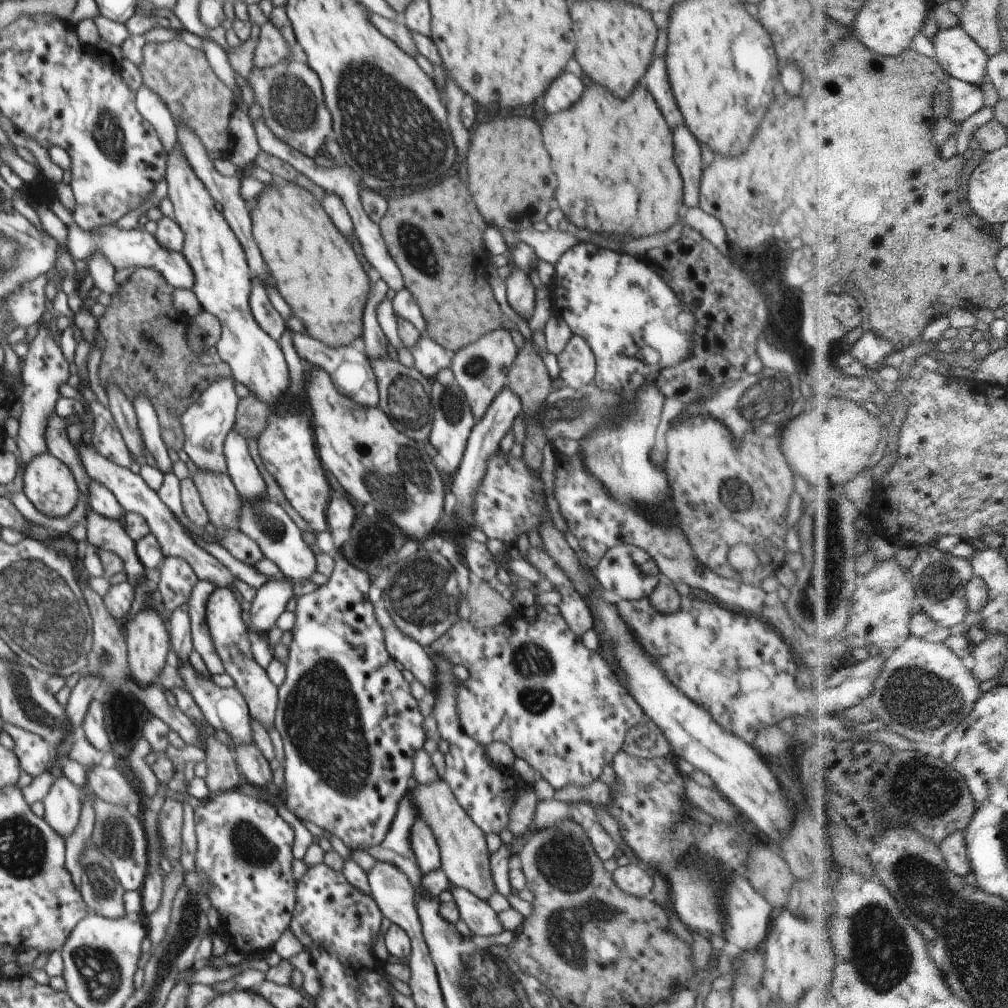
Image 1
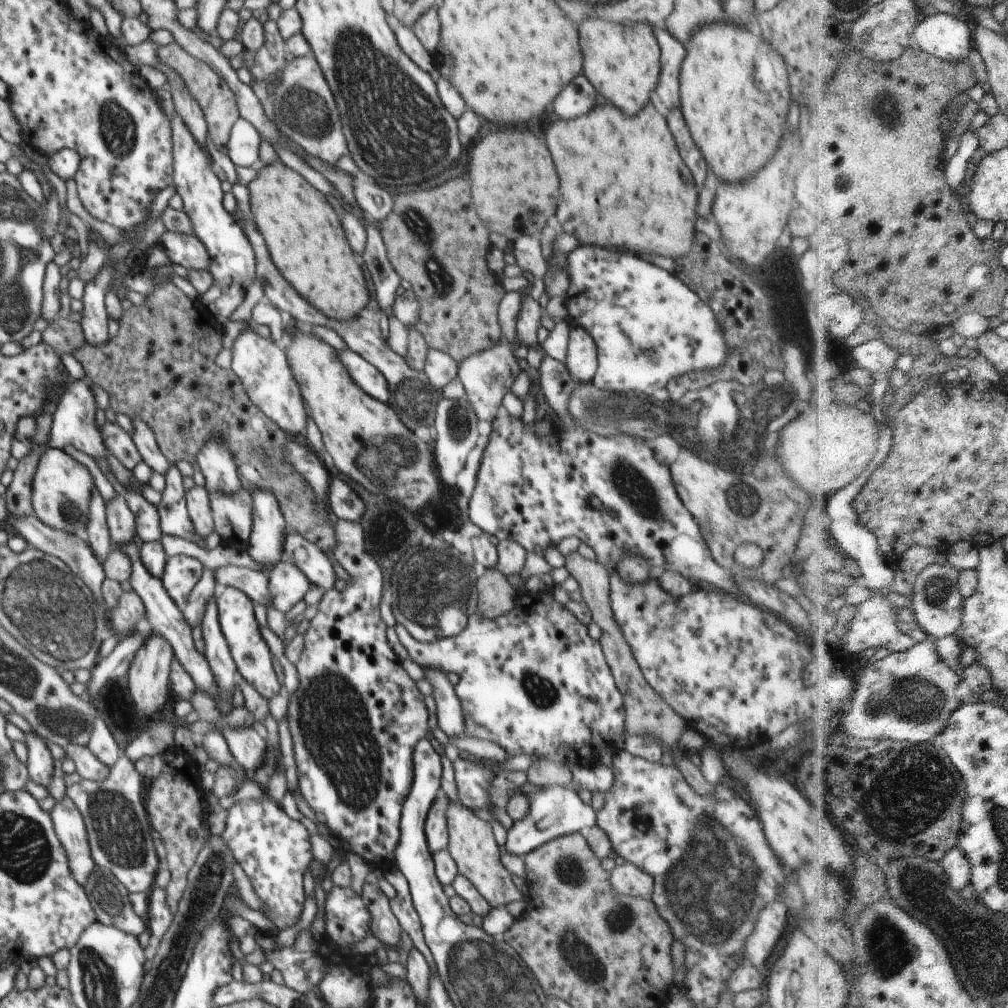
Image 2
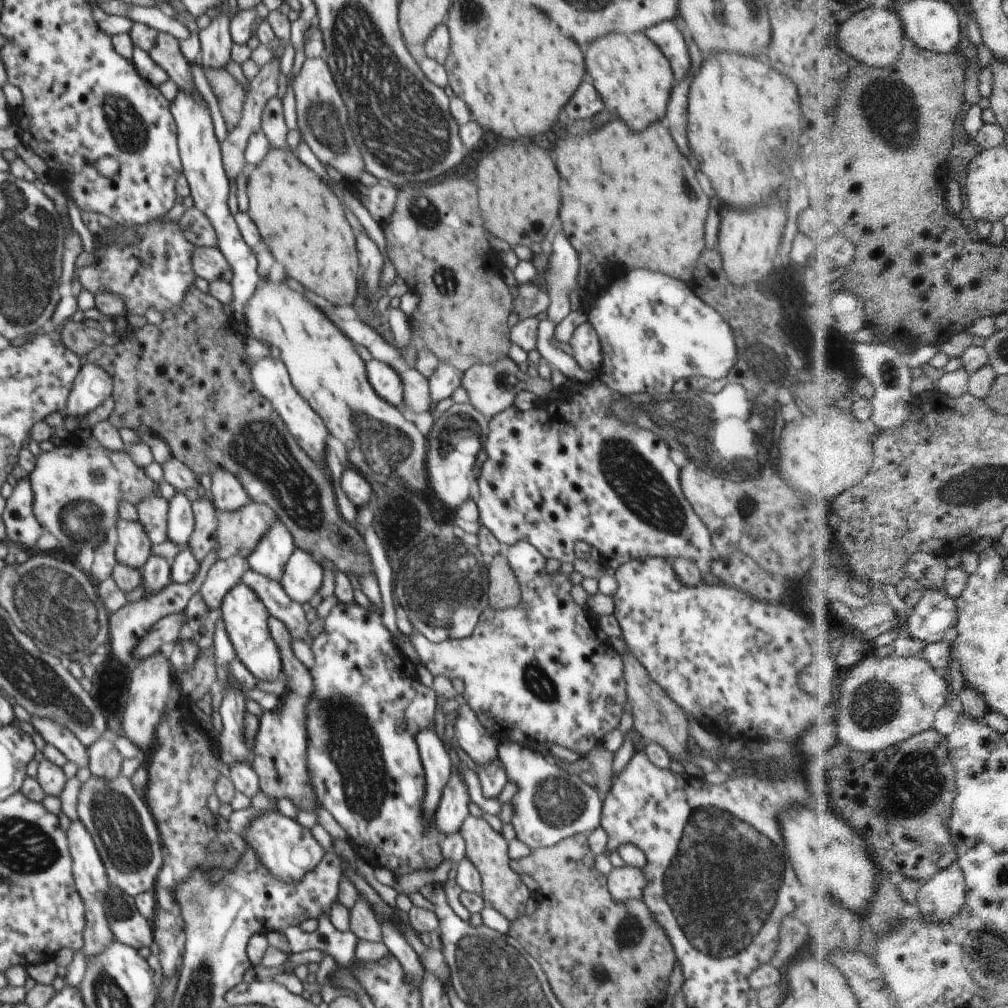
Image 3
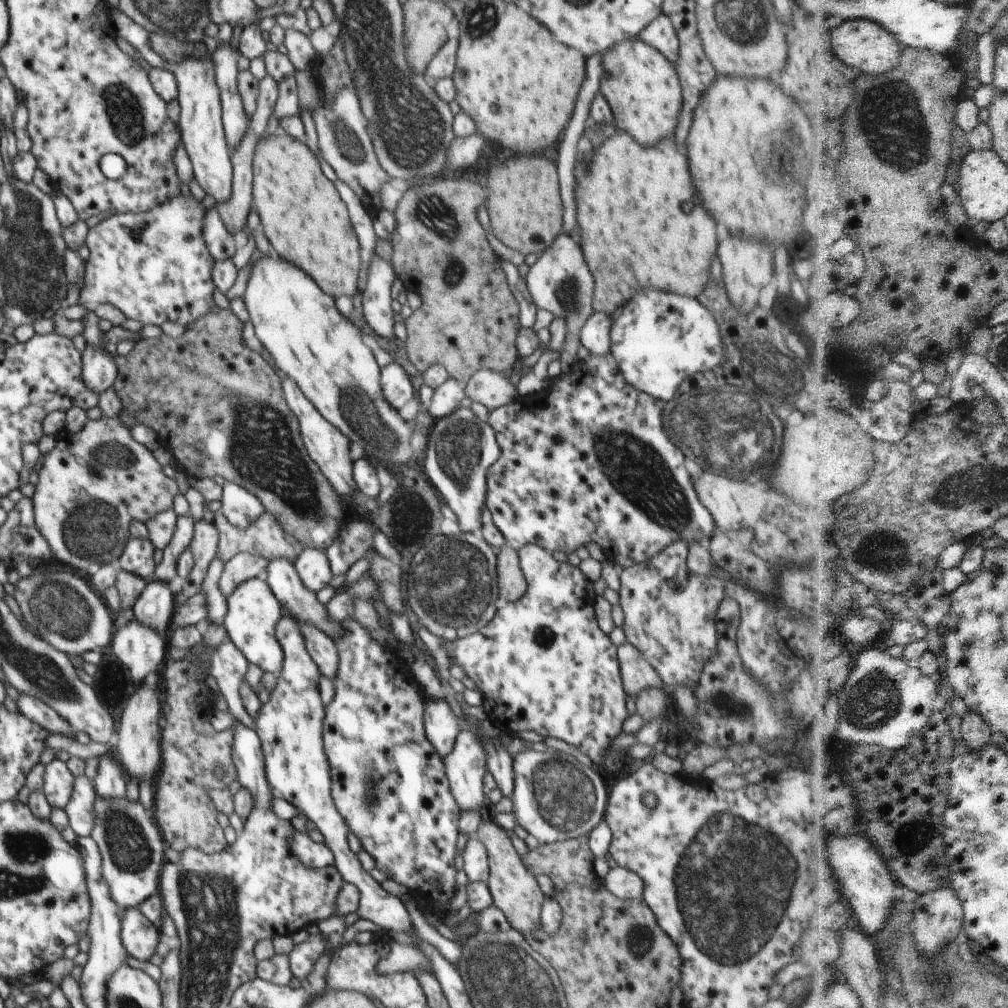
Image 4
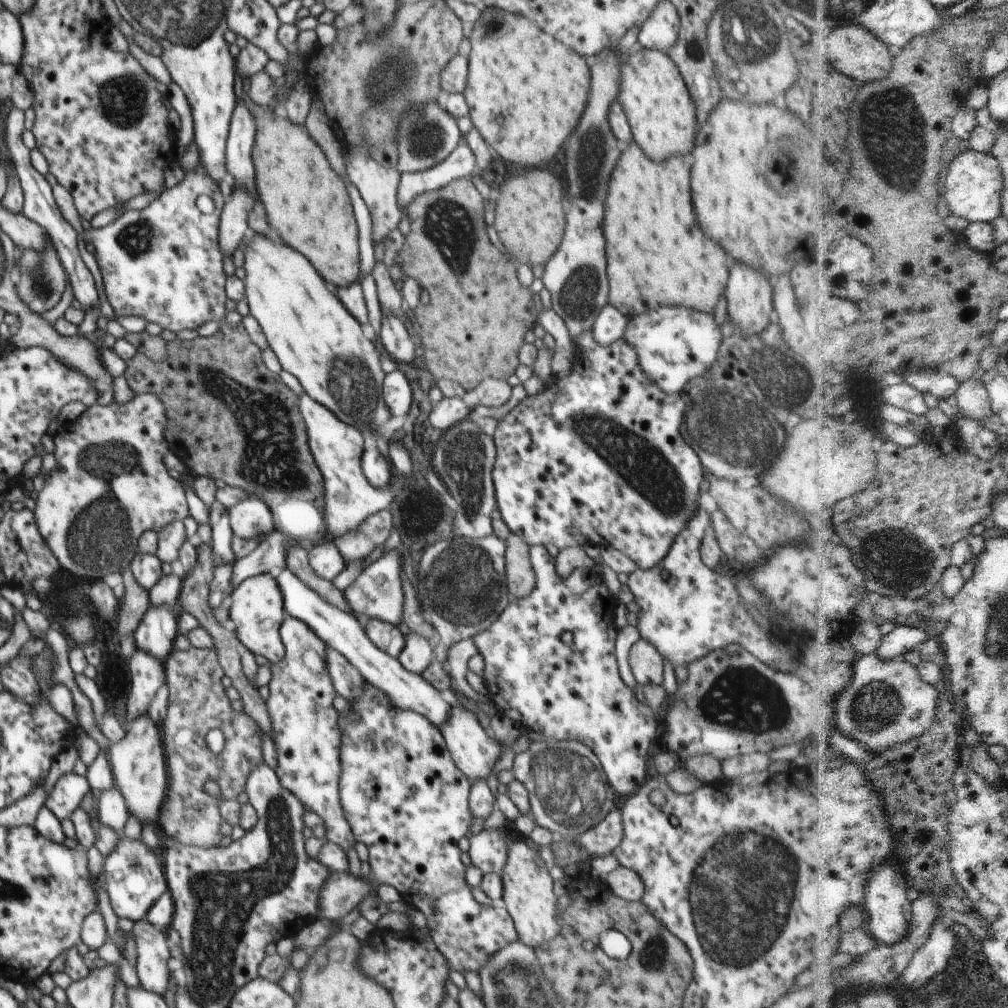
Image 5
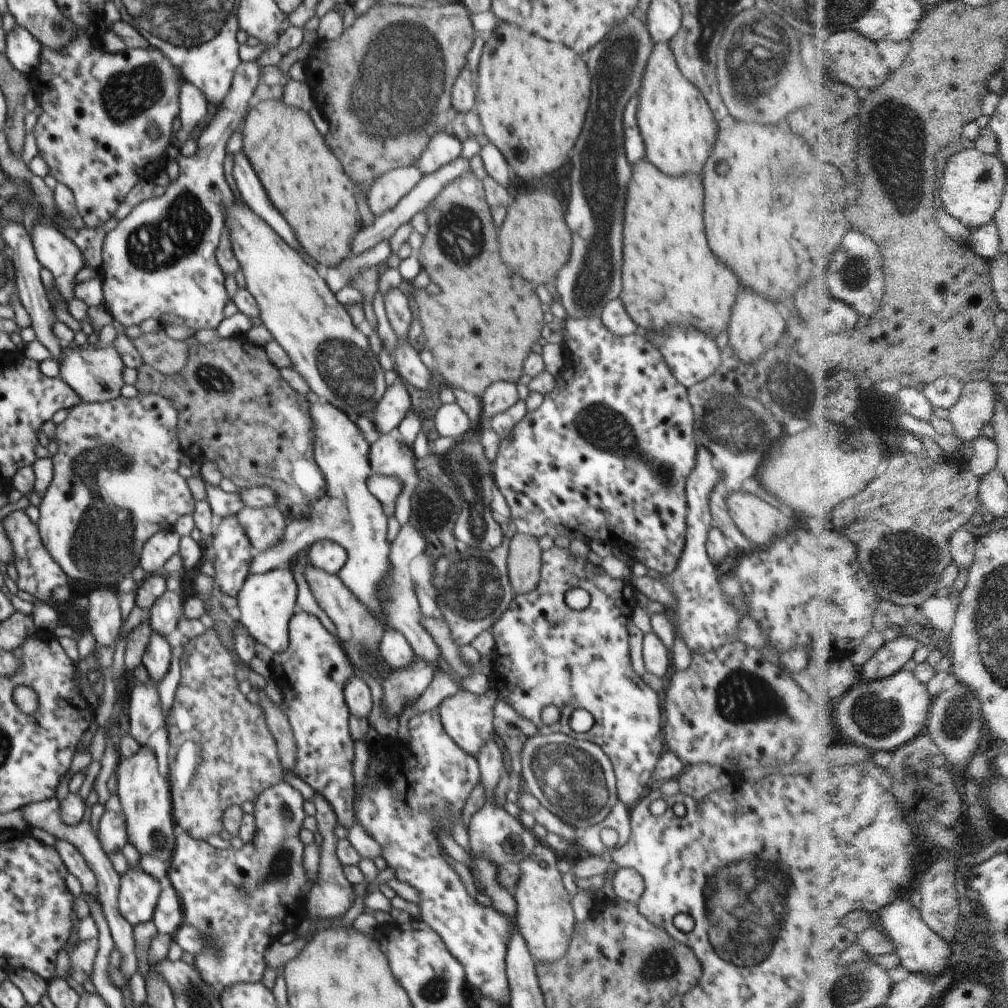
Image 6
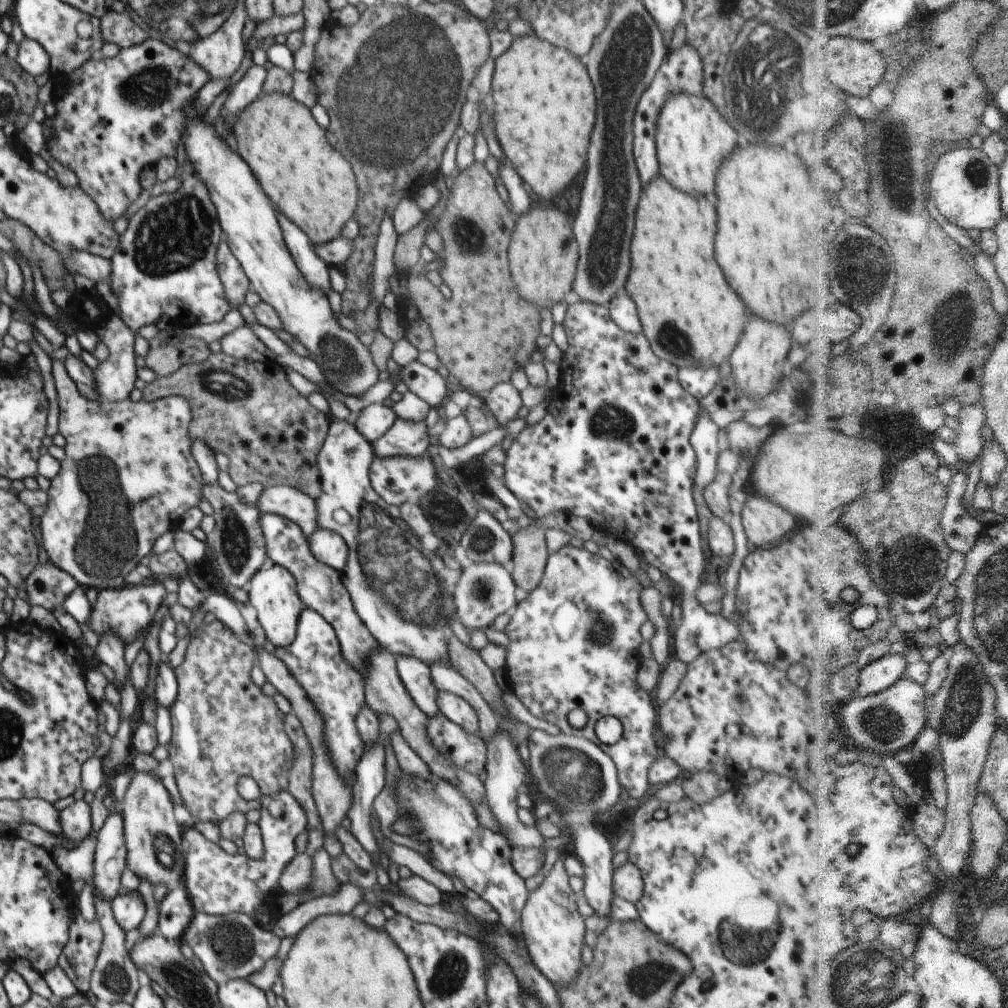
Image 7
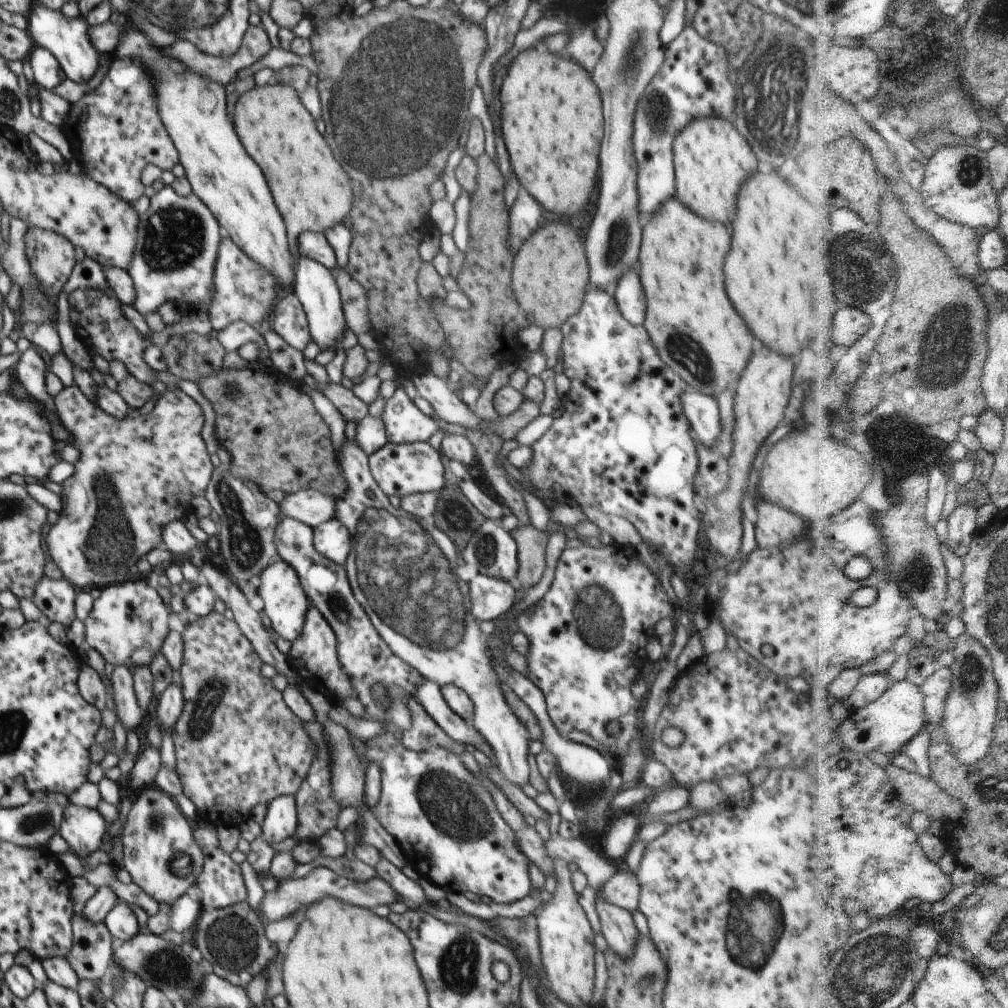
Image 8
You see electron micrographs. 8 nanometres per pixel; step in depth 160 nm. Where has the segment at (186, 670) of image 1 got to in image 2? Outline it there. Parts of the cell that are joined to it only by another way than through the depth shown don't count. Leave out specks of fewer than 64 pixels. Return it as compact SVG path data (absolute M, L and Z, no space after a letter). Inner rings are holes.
M134 542L128 545L123 545L122 547L115 546L116 549L122 549L127 557L131 558L131 563L133 566L133 571L129 582L136 594L140 596L142 602L144 603L146 611L146 620L150 624L154 633L162 635L171 645L175 654L175 657L180 661L180 664L188 671L188 674L192 677L195 682L196 689L202 689L206 691L209 695L213 696L213 699L217 702L219 708L219 698L221 695L217 690L217 686L211 673L208 661L203 654L198 652L195 647L193 636L191 633L191 626L188 621L184 618L183 612L178 608L178 605L170 598L168 591L164 588L162 579L152 576L144 563L141 561L138 548Z

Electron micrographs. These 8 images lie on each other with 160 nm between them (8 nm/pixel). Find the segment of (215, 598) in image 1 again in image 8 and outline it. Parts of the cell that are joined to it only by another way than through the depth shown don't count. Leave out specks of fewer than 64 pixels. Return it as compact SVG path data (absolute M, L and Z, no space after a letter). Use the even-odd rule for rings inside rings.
M278 560L268 565L260 574L261 584L257 588L257 606L272 622L272 628L280 635L279 640L292 642L303 631L305 616L311 606L305 590L299 582L297 572L290 563Z

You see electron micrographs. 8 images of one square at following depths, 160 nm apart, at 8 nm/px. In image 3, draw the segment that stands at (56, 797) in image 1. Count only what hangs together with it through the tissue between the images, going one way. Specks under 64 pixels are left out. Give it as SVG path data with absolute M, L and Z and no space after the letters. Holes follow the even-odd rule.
M80 820L72 821L70 829L66 833L69 851L73 860L72 872L75 887L78 889L85 904L86 924L83 930L84 944L82 950L86 957L96 957L115 941L114 933L110 923L107 921L107 910L104 906L107 893L109 892L109 880L94 839L82 822Z

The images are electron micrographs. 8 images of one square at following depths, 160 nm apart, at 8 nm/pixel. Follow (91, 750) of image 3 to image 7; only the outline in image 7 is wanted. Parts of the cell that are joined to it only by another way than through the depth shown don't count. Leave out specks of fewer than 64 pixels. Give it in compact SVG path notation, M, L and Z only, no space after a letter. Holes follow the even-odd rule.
M120 814L108 815L97 833L94 857L94 895L101 899L116 898L121 876L127 868L127 848Z

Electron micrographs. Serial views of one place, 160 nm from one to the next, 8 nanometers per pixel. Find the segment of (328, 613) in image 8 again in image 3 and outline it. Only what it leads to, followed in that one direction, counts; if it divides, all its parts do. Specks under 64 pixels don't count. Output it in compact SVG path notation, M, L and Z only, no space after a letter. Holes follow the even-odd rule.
M219 470L213 471L211 477L211 491L214 495L213 505L216 510L233 513L250 502L243 484L233 474L225 470Z

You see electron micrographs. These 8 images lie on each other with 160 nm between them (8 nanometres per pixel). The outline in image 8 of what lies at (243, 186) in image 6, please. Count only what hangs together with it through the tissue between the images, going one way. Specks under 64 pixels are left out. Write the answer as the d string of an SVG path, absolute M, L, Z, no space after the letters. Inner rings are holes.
M300 252L300 260L295 266L294 294L303 304L307 316L311 338L321 351L333 349L338 352L338 343L342 342L347 322L341 303L341 296L332 270L318 261L305 257Z

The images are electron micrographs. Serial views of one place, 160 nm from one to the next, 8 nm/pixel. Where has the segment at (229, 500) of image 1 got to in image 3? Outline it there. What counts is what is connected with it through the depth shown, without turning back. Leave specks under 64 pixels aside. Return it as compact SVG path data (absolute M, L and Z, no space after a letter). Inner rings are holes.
M252 500L233 513L220 510L216 510L215 513L217 516L217 539L219 542L215 550L217 560L227 559L231 556L248 558L253 554L267 530L278 520L277 514L267 504L257 503Z

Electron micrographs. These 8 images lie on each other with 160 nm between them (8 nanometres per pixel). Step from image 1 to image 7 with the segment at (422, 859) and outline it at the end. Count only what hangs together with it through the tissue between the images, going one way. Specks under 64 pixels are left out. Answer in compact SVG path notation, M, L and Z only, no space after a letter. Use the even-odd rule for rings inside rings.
M448 691L437 692L441 714L469 733L479 733L479 716L474 707L461 696Z

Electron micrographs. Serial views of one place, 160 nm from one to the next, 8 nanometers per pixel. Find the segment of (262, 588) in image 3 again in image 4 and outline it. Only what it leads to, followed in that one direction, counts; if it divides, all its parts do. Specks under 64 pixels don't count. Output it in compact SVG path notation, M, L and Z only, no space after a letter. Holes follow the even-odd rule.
M299 621L296 622L299 624L303 637L305 638L305 645L310 653L310 656L318 665L321 673L326 676L326 678L334 681L337 678L337 670L339 667L339 654L335 642L326 633L318 630L318 627L309 625L308 623L300 623Z

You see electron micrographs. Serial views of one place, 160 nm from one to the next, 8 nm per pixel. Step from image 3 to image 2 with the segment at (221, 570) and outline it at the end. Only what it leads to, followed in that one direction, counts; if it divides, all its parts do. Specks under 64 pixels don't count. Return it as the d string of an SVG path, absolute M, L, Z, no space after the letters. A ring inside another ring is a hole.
M203 567L202 576L188 595L186 608L182 610L184 618L192 629L203 621L208 601L215 599L214 588L216 588L217 582L215 570Z

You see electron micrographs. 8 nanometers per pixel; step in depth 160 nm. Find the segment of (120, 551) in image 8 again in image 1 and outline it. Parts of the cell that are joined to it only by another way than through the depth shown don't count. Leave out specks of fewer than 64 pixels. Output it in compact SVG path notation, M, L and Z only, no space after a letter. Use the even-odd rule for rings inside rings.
M50 452L36 455L36 458L27 464L23 473L23 491L36 510L46 516L60 518L75 511L78 496L81 494L69 466Z

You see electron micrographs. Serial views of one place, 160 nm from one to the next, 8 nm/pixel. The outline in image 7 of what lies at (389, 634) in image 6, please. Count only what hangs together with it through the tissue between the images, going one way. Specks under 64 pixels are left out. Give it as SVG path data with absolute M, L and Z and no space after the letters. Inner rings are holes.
M401 656L395 659L399 677L416 706L429 717L441 714L437 703L437 688L431 678L431 668L417 658Z

